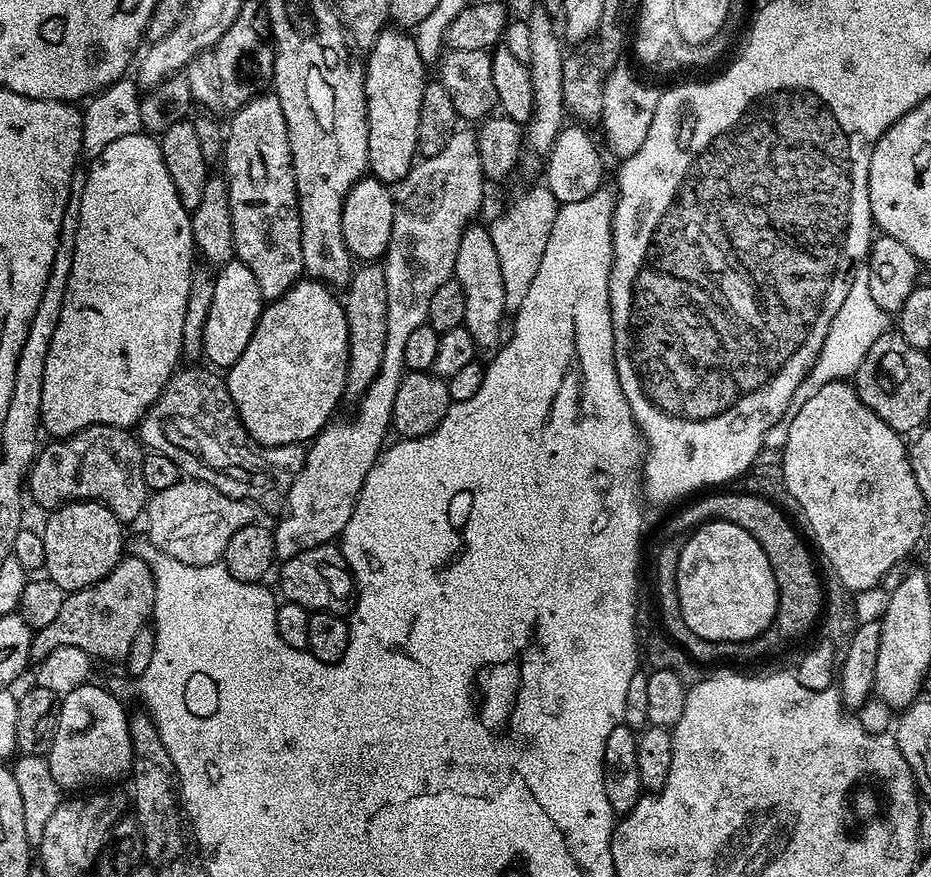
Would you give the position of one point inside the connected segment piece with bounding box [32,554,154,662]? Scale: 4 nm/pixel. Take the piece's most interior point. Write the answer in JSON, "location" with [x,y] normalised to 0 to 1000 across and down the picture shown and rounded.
{"location":[112,705]}

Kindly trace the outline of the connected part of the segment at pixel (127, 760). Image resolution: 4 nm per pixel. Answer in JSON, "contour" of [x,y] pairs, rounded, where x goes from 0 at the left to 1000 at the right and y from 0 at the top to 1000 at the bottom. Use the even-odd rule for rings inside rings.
{"contour":[[[96,778],[84,782],[84,787],[75,787],[67,795],[60,814],[60,831],[56,849],[52,853],[52,867],[55,886],[66,901],[82,905],[87,901],[95,901],[98,894],[116,896],[119,889],[129,889],[142,879],[142,843],[137,831],[139,813],[133,813],[134,804],[125,795],[120,795],[112,782]]]}

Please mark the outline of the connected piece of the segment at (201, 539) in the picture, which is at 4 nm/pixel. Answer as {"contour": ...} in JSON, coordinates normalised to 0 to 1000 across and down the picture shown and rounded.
{"contour":[[[194,545],[187,554],[160,564],[157,610],[166,625],[183,636],[191,636],[191,641],[200,641],[200,645],[226,645],[240,640],[247,613],[251,613],[260,600],[276,592],[274,583],[265,570],[249,570],[230,554],[207,545]]]}

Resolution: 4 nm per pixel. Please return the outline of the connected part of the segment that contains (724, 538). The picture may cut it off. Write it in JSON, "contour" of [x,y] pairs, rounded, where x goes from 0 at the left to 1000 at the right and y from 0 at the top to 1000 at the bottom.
{"contour":[[[762,593],[751,599],[739,613],[739,617],[730,620],[730,635],[726,642],[728,686],[737,714],[741,714],[750,727],[768,734],[801,732],[817,725],[834,704],[838,685],[831,650],[827,645],[827,636],[823,636],[823,627],[818,627],[816,619],[797,604],[797,600],[788,600],[788,595],[779,593]]]}

